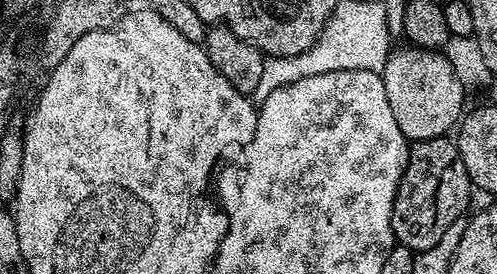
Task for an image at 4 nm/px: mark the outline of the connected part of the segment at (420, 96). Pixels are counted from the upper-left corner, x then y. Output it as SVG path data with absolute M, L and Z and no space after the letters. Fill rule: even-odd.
M416 44L406 47L406 50L395 51L386 62L384 59L380 71L387 88L387 100L391 100L391 112L395 112L395 120L399 120L399 128L410 143L448 135L462 117L461 105L465 102L465 90L452 64L441 52Z

